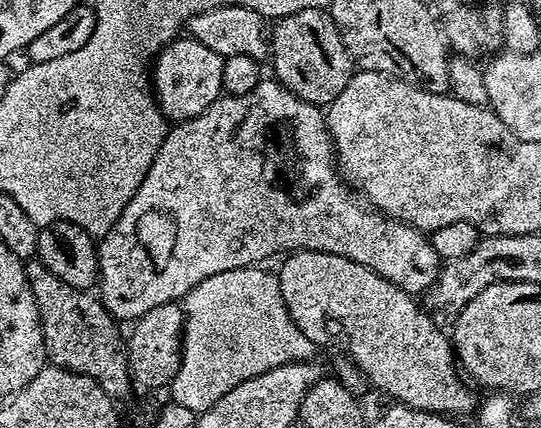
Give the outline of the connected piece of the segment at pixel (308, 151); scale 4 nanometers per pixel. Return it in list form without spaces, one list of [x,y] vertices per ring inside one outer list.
[[[263,79],[255,87],[255,91],[247,91],[247,95],[238,97],[222,95],[215,103],[211,103],[211,107],[207,107],[205,113],[195,115],[186,121],[176,122],[166,132],[143,183],[139,183],[139,191],[135,191],[127,207],[123,207],[119,219],[103,234],[97,245],[99,296],[105,305],[105,310],[118,323],[132,323],[138,317],[147,315],[151,307],[159,307],[168,301],[180,302],[199,283],[203,283],[203,279],[211,275],[230,273],[232,269],[257,267],[276,253],[285,255],[298,249],[314,249],[331,255],[343,255],[355,263],[363,263],[363,267],[375,271],[383,279],[395,283],[403,291],[414,295],[424,294],[426,290],[432,288],[443,266],[432,240],[422,230],[414,225],[408,225],[406,221],[396,221],[393,217],[386,217],[380,209],[370,207],[350,188],[339,172],[333,151],[333,137],[329,134],[329,122],[322,106],[312,105],[299,99],[299,95],[283,87],[276,79]]]

